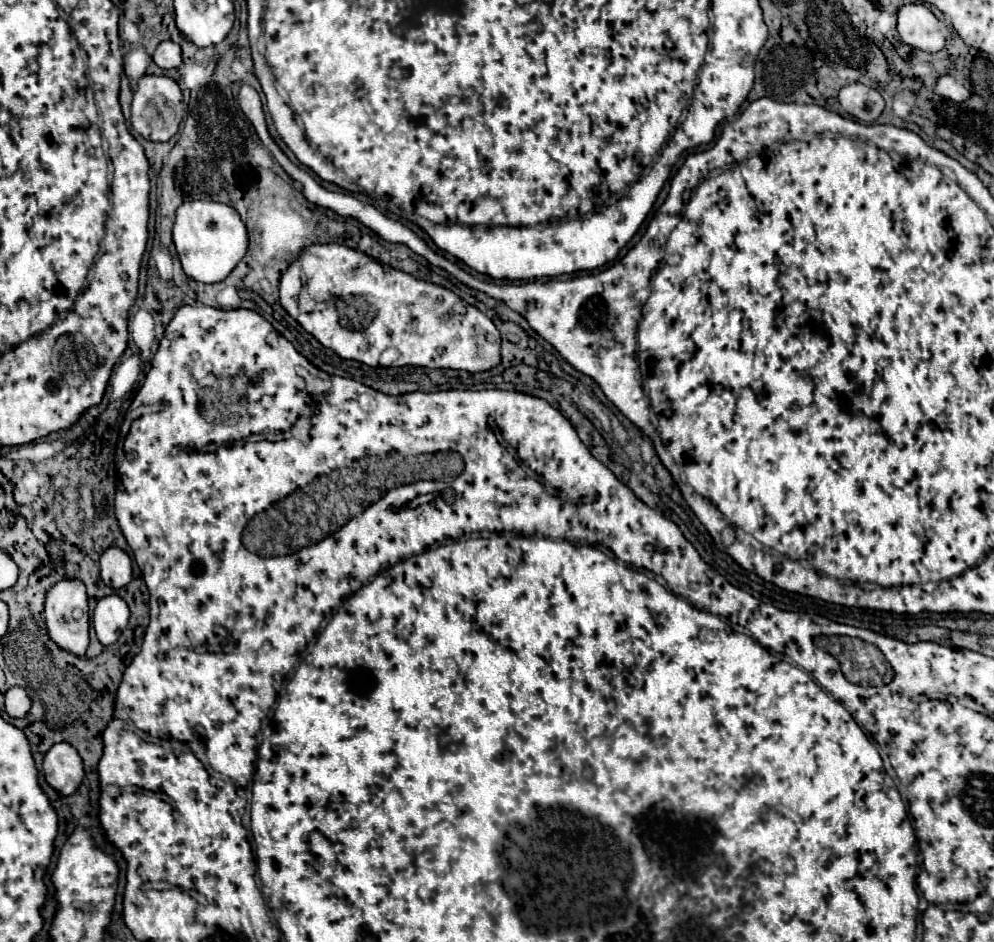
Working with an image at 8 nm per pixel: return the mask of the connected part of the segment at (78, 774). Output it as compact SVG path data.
M65 742L55 744L45 754L43 774L45 774L47 784L59 796L73 794L83 780L83 762L79 758L79 752Z

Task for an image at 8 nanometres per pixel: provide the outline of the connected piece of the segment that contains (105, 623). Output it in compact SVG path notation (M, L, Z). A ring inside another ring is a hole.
M117 594L105 596L97 602L93 612L93 628L103 646L111 646L117 642L121 632L129 622L129 608L125 600Z

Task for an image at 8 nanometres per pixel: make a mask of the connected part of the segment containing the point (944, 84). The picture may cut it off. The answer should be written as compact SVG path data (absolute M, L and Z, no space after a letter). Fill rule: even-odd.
M945 74L945 76L939 76L937 78L937 84L935 84L935 92L945 98L945 100L953 100L953 102L963 102L967 100L971 94L965 86L961 86L953 76Z

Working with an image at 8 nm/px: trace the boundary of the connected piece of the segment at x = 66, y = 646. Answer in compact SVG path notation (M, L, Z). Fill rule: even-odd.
M61 580L57 582L45 602L45 624L49 638L65 652L85 658L89 646L89 608L87 608L87 592L79 580Z

